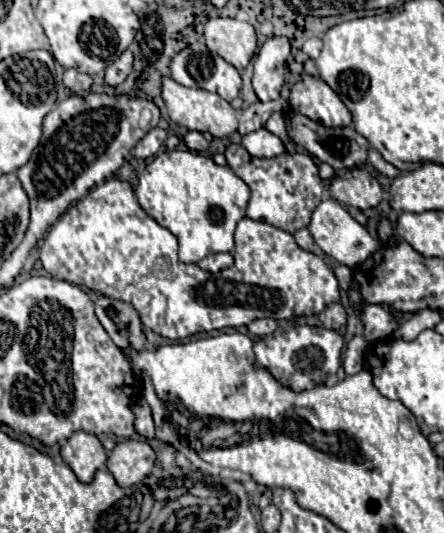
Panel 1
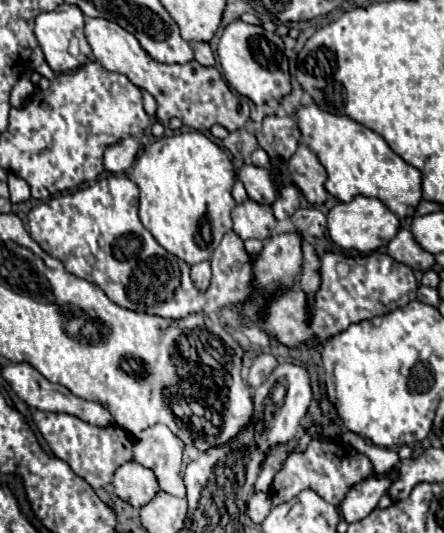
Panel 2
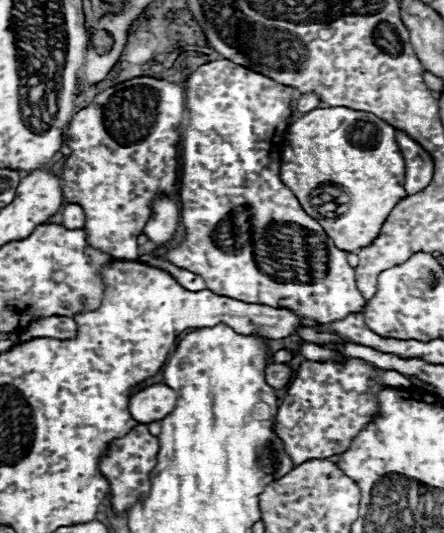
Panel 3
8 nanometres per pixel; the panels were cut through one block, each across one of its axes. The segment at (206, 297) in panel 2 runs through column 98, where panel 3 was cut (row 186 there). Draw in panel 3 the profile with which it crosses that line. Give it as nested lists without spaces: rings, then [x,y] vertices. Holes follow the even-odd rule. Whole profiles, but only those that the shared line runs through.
[[[214,60],[208,62],[204,66],[198,66],[190,78],[186,80],[186,98],[184,98],[184,108],[188,112],[188,126],[184,130],[182,136],[182,170],[180,170],[180,184],[178,184],[178,208],[180,208],[180,228],[182,228],[182,240],[180,244],[176,244],[174,248],[152,248],[148,252],[142,254],[150,254],[162,260],[168,260],[170,264],[194,272],[198,276],[202,276],[204,284],[208,290],[220,294],[220,296],[228,296],[234,300],[242,300],[242,302],[250,302],[250,304],[266,304],[272,308],[288,308],[292,310],[304,324],[314,326],[314,324],[328,324],[328,322],[336,322],[352,312],[362,312],[366,300],[362,298],[362,294],[356,288],[356,272],[354,268],[348,264],[346,260],[346,252],[338,250],[334,246],[334,242],[328,238],[328,234],[324,232],[324,228],[310,218],[304,208],[300,206],[296,194],[280,180],[280,148],[284,142],[284,132],[288,128],[288,124],[292,122],[292,108],[290,108],[290,96],[292,96],[294,88],[288,88],[284,84],[274,82],[272,78],[260,74],[260,72],[252,72],[250,68],[244,68],[240,64],[234,64],[230,60]]]

